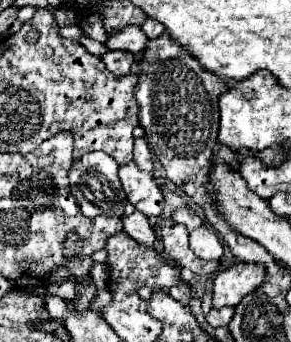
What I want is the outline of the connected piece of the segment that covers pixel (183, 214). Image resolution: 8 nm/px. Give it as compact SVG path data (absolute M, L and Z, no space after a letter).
M177 208L175 214L173 214L173 220L175 220L175 222L183 222L189 232L203 224L203 218L199 218L197 212L191 210L191 208Z

